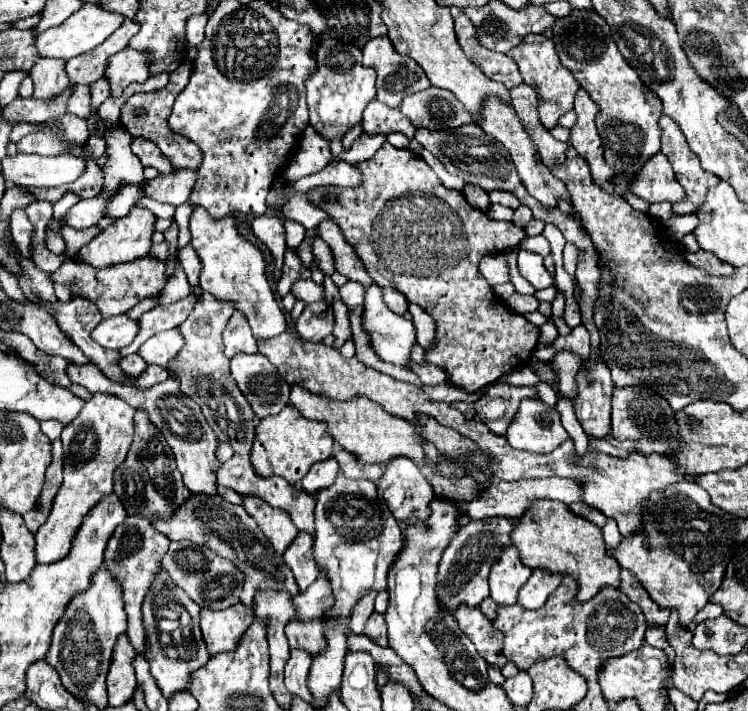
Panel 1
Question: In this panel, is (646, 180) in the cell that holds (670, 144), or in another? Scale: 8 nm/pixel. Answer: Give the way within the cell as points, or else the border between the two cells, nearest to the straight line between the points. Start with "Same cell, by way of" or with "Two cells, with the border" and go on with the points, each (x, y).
Two cells, with the border (660, 152), (669, 159), (670, 166), (672, 166), (674, 174), (677, 176), (677, 181), (685, 188), (685, 199), (673, 204)

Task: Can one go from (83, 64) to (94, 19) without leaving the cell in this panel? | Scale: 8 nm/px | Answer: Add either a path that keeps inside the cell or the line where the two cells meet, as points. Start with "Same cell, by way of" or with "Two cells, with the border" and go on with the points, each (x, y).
Two cells, with the border (66, 62), (73, 57), (77, 57), (77, 55), (92, 51), (111, 35)

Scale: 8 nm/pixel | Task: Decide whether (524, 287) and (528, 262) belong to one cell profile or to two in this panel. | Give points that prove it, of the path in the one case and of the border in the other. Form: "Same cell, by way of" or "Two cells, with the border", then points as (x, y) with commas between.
Two cells, with the border (516, 266), (519, 273), (538, 290)

